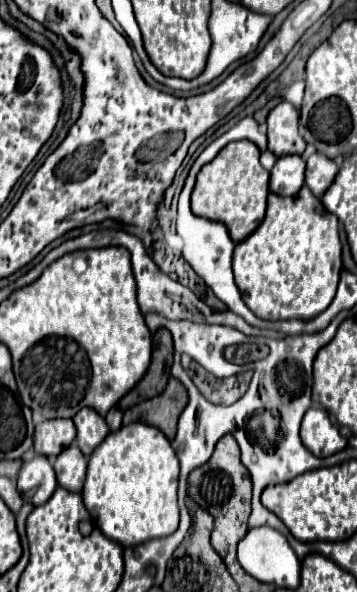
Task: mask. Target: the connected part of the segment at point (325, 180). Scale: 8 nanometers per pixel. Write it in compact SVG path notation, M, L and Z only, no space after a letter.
M314 152L306 162L306 186L318 198L322 198L322 194L328 190L336 174L338 174L336 162L320 152Z

